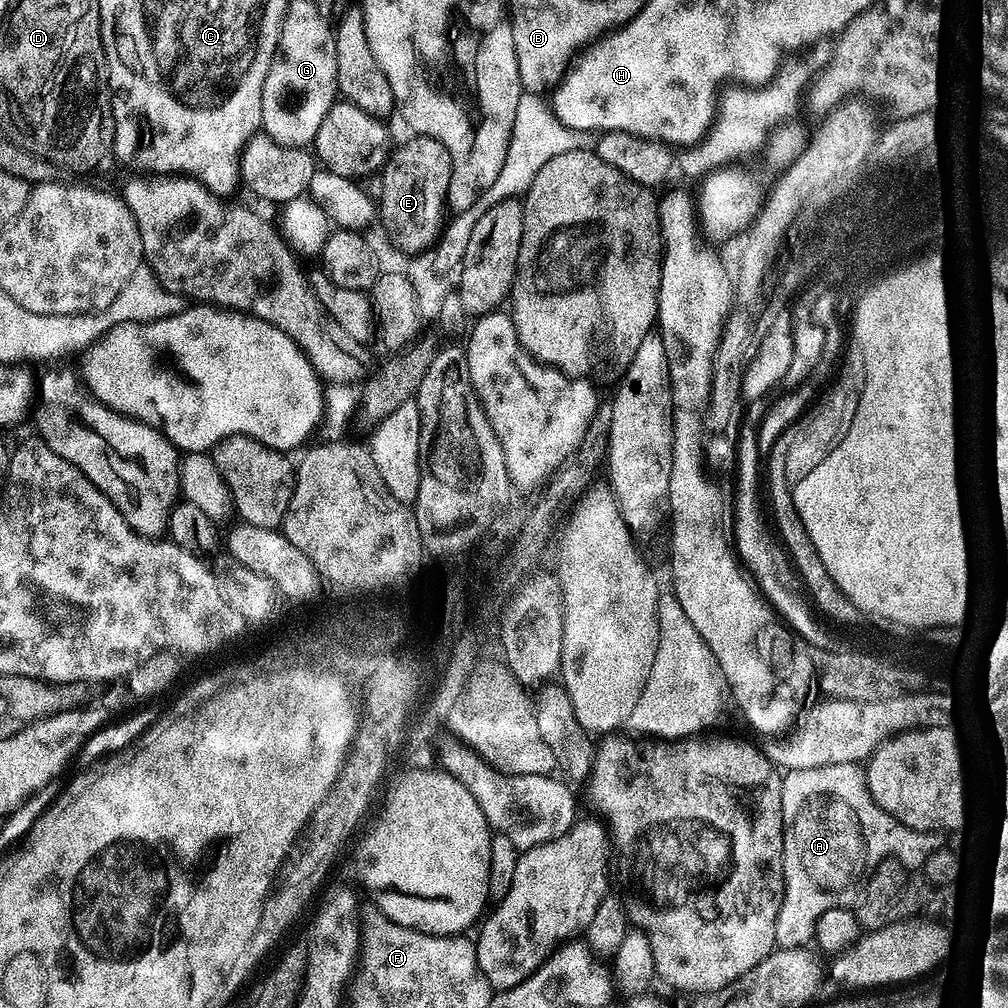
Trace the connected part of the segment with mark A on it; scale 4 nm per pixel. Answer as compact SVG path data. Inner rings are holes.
M830 764L808 770L794 768L783 773L780 785L782 786L782 822L784 823L784 897L778 910L778 922L774 926L774 938L776 948L803 948L813 943L818 918L822 918L826 910L845 907L849 903L847 901L848 888L854 887L856 883L859 885L865 879L866 873L875 868L877 864L883 864L889 858L895 857L892 855L903 844L908 844L914 839L914 833L905 824L898 822L890 814L886 814L886 810L877 806L872 795L868 793L868 778L865 769L860 764Z

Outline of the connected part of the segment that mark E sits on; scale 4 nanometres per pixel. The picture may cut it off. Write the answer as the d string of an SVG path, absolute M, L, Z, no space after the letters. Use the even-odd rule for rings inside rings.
M409 135L405 144L391 149L390 155L384 162L382 171L379 173L380 198L378 196L378 220L384 223L388 236L392 239L391 247L407 254L417 254L429 251L440 232L440 223L446 213L446 201L448 198L448 183L452 177L452 159L448 151L429 136Z

